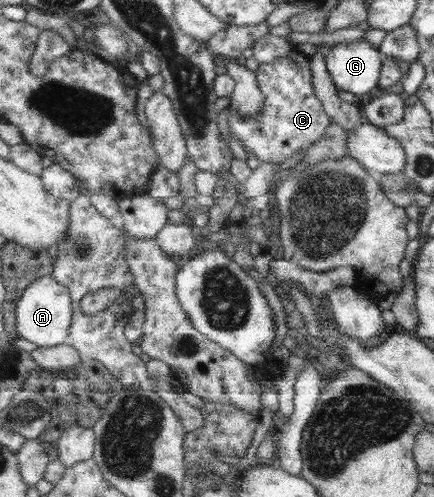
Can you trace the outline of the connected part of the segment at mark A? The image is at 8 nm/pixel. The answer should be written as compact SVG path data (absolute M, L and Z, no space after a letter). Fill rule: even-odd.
M44 276L31 283L17 303L19 335L39 347L54 347L69 342L73 322L73 299L69 289L54 276Z

